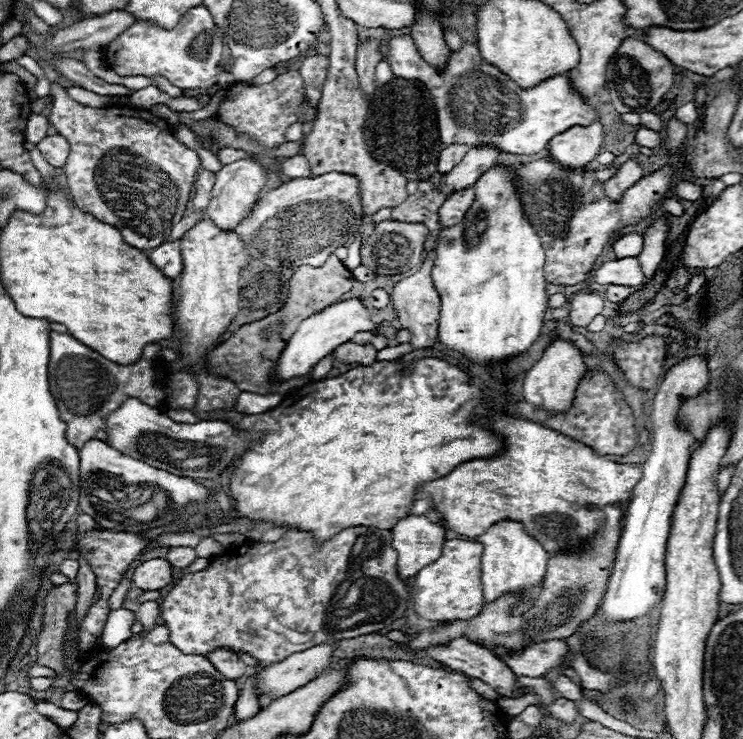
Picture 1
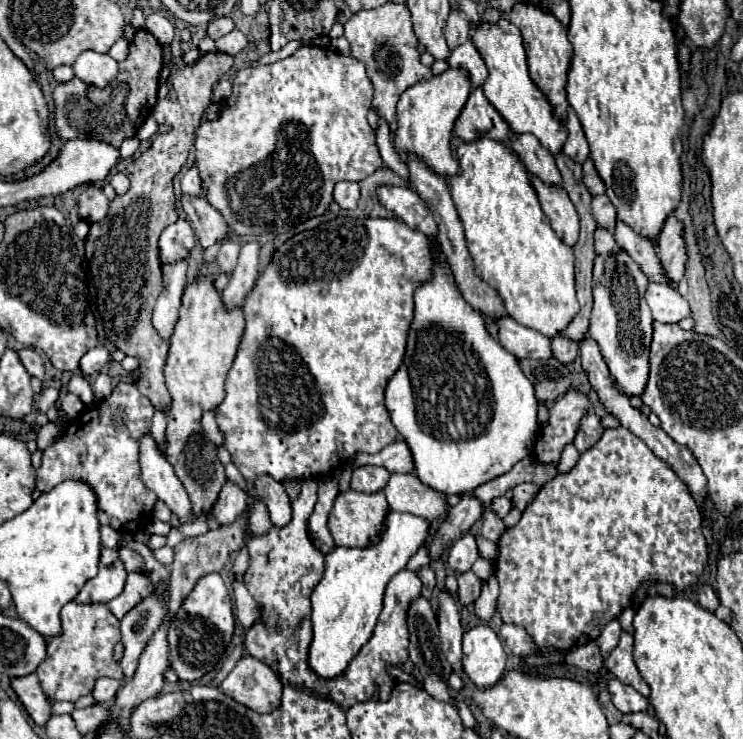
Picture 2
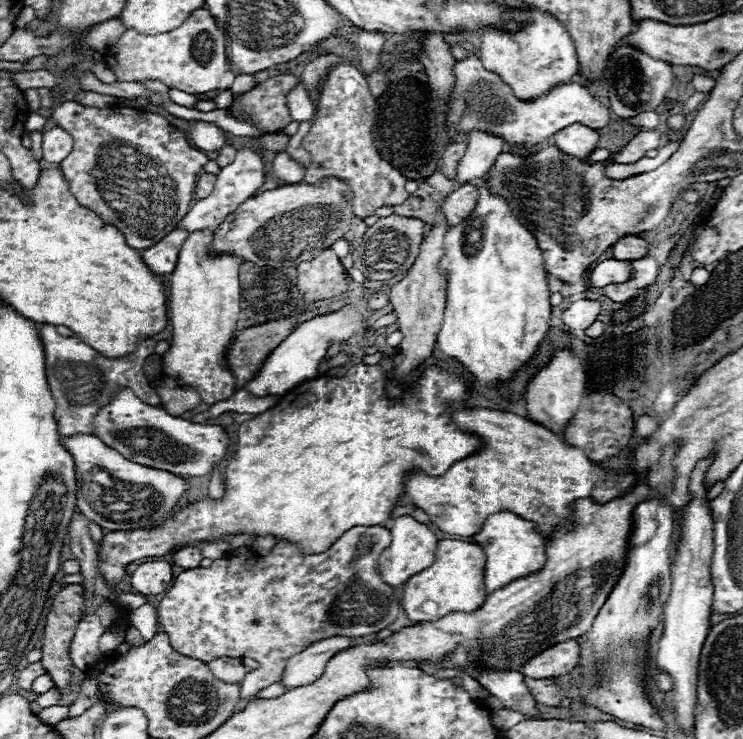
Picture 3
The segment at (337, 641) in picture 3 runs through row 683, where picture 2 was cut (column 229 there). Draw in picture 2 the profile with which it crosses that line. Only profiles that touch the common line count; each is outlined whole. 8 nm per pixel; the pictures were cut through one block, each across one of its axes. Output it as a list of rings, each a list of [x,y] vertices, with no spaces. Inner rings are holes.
[[[248,242],[240,250],[238,264],[232,272],[228,286],[220,292],[220,300],[224,302],[226,310],[236,310],[236,306],[244,304],[244,298],[250,294],[252,286],[258,278],[258,242]]]

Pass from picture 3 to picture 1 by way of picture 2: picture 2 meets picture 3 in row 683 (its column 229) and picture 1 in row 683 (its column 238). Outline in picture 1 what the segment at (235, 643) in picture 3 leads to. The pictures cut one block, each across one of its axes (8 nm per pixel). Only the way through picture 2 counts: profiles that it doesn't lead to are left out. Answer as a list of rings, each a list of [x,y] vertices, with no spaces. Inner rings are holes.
[[[248,678],[244,688],[242,688],[242,694],[234,706],[234,722],[240,722],[240,720],[246,720],[246,718],[252,718],[256,712],[260,710],[258,706],[258,700],[254,698],[254,690],[252,690],[252,680]]]

